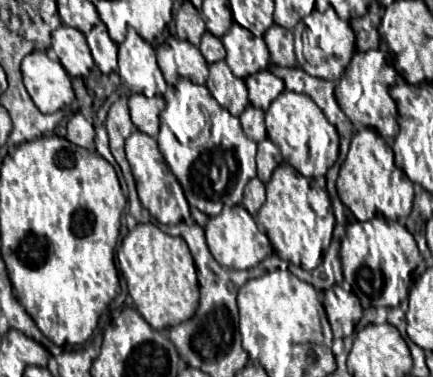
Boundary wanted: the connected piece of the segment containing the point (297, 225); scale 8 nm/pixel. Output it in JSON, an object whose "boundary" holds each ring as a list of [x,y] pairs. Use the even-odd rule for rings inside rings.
{"boundary":[[[280,164],[266,184],[266,202],[258,210],[258,222],[266,228],[266,236],[276,254],[304,270],[313,270],[322,262],[324,248],[331,243],[336,223],[326,189],[314,186],[312,180],[298,174],[290,164]]]}

